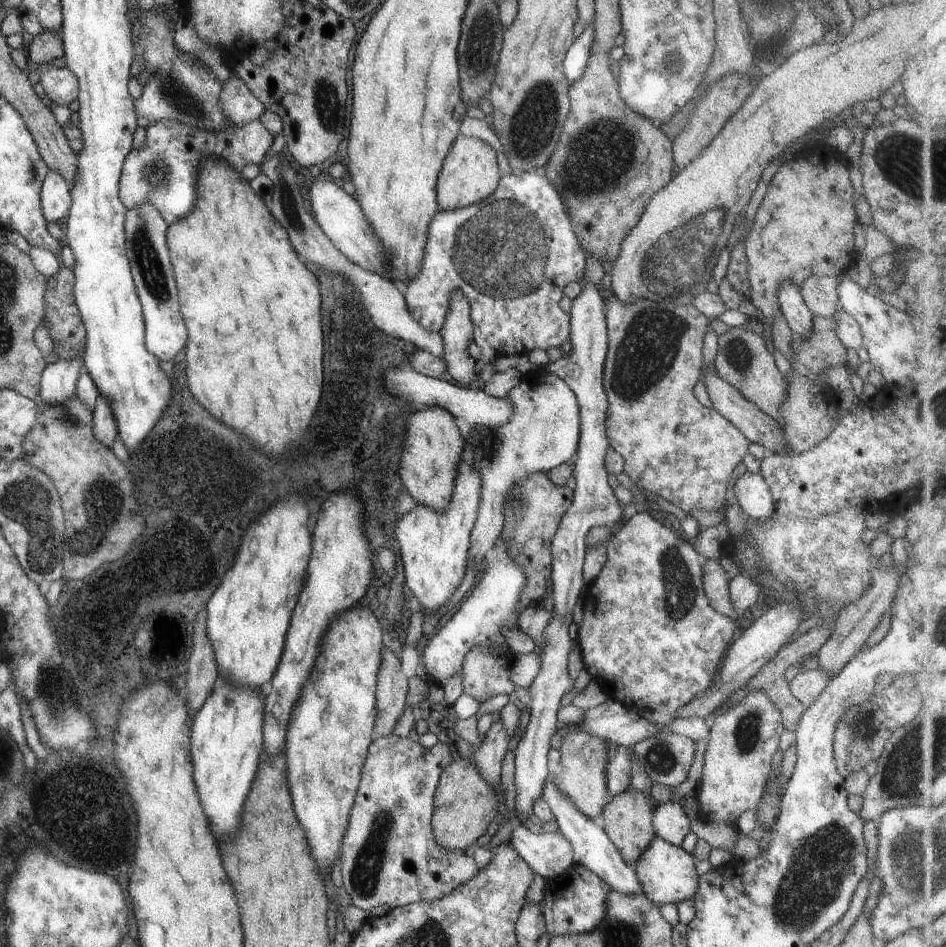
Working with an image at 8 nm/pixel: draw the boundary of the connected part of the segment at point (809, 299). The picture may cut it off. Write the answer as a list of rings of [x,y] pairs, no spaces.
[[[812,274],[800,284],[798,291],[812,315],[827,318],[834,315],[838,308],[836,286],[840,278]]]

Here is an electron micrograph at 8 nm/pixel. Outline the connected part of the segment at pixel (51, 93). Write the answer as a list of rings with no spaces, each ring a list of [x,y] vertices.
[[[67,67],[40,69],[38,81],[53,104],[68,105],[78,98],[78,78]]]

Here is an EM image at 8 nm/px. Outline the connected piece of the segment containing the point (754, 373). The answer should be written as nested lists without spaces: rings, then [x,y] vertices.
[[[741,326],[728,327],[724,333],[717,335],[718,349],[716,350],[712,366],[719,378],[733,385],[750,403],[753,403],[759,410],[762,410],[767,416],[778,422],[778,408],[781,401],[785,398],[786,384],[788,382],[775,367],[771,353],[767,351],[764,343],[763,336],[758,336],[757,333],[743,329]]]

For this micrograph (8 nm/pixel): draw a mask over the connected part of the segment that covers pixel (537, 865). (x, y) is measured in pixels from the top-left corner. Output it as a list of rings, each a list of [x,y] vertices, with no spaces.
[[[524,824],[513,828],[509,843],[529,868],[550,879],[559,876],[572,863],[572,848],[561,834],[551,831],[541,834],[530,832]]]

